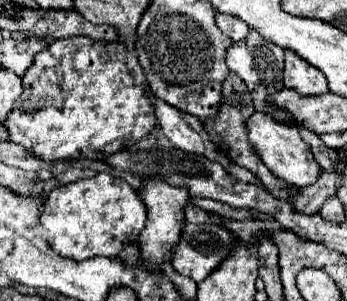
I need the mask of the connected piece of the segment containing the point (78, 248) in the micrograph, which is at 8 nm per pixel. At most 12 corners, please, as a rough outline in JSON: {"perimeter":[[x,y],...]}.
{"perimeter":[[107,173],[59,185],[39,223],[55,253],[117,257],[145,205]]}

